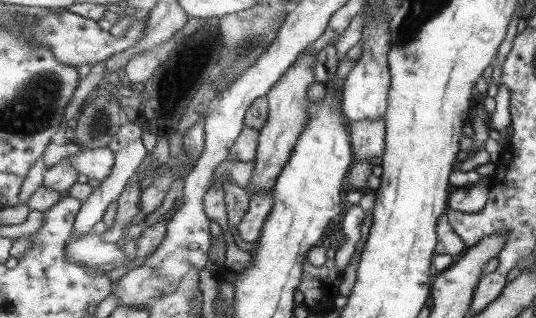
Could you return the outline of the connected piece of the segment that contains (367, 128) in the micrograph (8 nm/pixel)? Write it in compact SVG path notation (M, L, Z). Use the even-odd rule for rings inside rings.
M365 119L351 123L353 155L357 161L369 162L373 157L382 157L385 150L386 122L381 119Z

